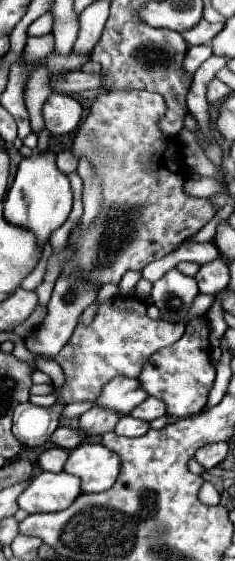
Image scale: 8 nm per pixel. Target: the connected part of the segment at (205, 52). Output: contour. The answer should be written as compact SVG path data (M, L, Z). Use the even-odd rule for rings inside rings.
M210 46L188 48L188 54L186 54L186 58L184 58L184 70L186 70L188 74L194 74L194 72L200 68L200 64L202 64L204 60L208 60L210 56L212 56L212 48L210 48Z

